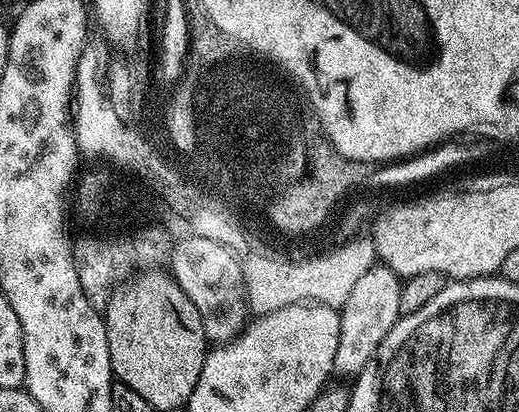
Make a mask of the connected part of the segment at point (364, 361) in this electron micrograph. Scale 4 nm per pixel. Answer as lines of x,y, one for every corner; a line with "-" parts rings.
383,263
372,265
370,271
366,271
366,275
362,275
362,279
358,279
358,283
354,283
350,295
346,295
346,303
341,305
338,310
340,334
338,335
338,351
334,354
334,367
332,368
332,372
337,378
340,376
355,379
371,363
373,355
382,343
382,339
386,339
386,335
394,327
394,323
399,321
402,316
400,312
401,284
401,278
397,277
396,272

